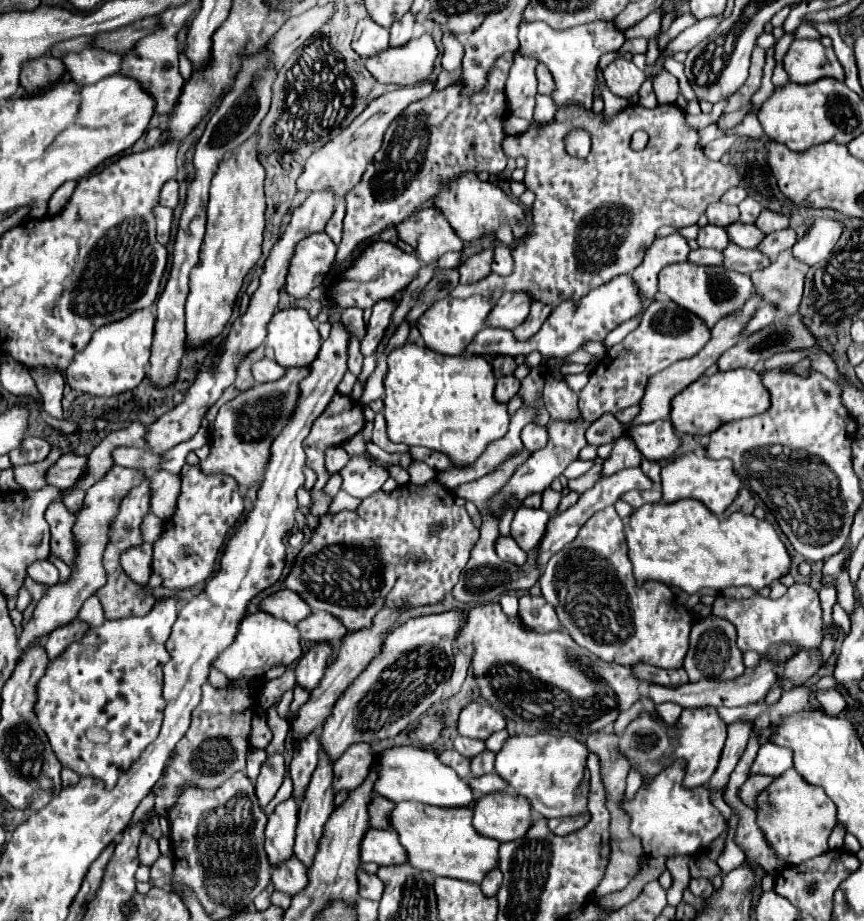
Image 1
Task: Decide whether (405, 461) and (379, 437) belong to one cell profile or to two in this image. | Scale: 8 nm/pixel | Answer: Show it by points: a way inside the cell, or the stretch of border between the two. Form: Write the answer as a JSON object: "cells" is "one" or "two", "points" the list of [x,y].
{"cells":"two","points":[[371,441],[373,442],[373,444],[379,446],[379,448],[385,450],[385,452],[409,452]]}

